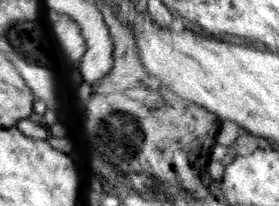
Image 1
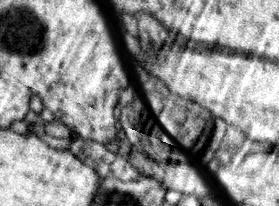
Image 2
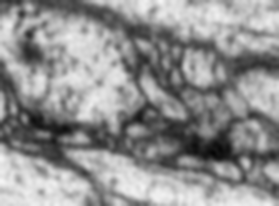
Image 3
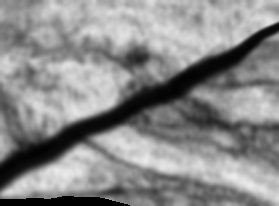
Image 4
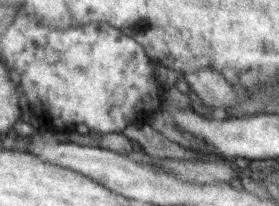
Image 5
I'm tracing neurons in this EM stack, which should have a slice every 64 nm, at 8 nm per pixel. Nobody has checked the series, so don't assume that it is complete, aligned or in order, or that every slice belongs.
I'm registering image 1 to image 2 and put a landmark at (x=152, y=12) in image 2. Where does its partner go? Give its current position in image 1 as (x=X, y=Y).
(x=164, y=8)

